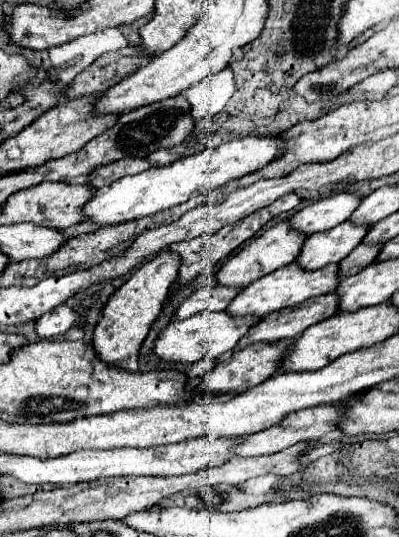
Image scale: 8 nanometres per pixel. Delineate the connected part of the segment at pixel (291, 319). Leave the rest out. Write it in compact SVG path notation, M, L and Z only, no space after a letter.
M337 294L317 296L297 304L295 308L283 308L279 312L267 314L259 324L255 324L237 344L237 348L245 348L255 342L277 342L277 340L293 340L303 334L309 326L331 318L339 310Z

